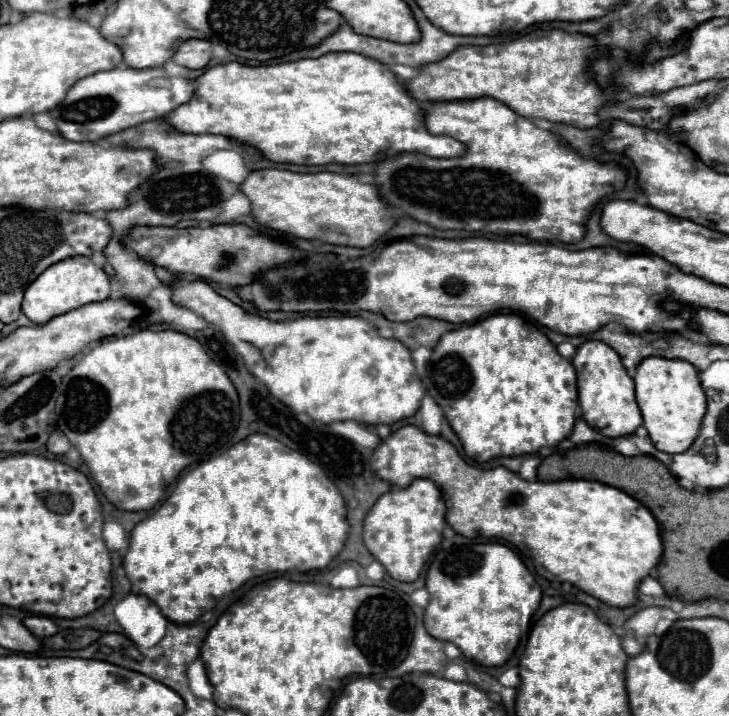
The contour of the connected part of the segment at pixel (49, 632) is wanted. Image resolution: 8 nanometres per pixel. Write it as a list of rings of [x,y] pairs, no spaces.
[[[26,616],[24,626],[38,638],[48,638],[58,632],[56,624],[48,616]]]

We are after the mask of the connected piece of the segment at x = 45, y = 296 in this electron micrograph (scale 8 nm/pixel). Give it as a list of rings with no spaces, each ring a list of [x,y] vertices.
[[[74,256],[74,258],[66,258],[62,262],[52,264],[26,288],[22,312],[34,324],[44,324],[54,316],[66,314],[68,310],[80,308],[90,302],[106,300],[108,296],[110,296],[110,278],[106,276],[106,272],[102,268],[98,268],[90,258]]]

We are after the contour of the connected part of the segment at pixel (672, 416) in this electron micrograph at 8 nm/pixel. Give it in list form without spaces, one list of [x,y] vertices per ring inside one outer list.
[[[650,356],[638,364],[634,384],[636,402],[652,444],[666,454],[686,452],[698,436],[700,422],[706,412],[706,396],[698,380],[698,370],[690,362]]]

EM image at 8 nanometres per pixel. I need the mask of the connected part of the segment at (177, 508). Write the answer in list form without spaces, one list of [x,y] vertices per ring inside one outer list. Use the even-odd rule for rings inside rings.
[[[252,434],[248,438],[244,438],[242,442],[230,446],[225,451],[212,456],[208,460],[198,464],[196,468],[188,470],[186,474],[182,474],[176,482],[176,488],[172,490],[172,494],[164,500],[164,504],[148,518],[144,518],[142,522],[138,522],[130,534],[130,546],[128,552],[124,556],[124,570],[126,570],[126,578],[132,584],[132,592],[134,594],[144,594],[146,598],[150,598],[160,612],[174,624],[192,624],[196,618],[200,618],[204,612],[212,610],[210,602],[218,602],[220,598],[224,598],[226,594],[234,592],[236,588],[240,588],[244,582],[248,582],[250,578],[268,574],[268,572],[308,572],[308,570],[320,570],[326,568],[332,558],[342,550],[346,538],[348,538],[348,522],[346,522],[346,504],[342,494],[338,492],[338,488],[330,482],[330,478],[324,474],[324,470],[320,466],[316,466],[312,460],[308,460],[304,454],[290,450],[288,446],[284,446],[282,442],[278,442],[272,436],[266,434]]]

